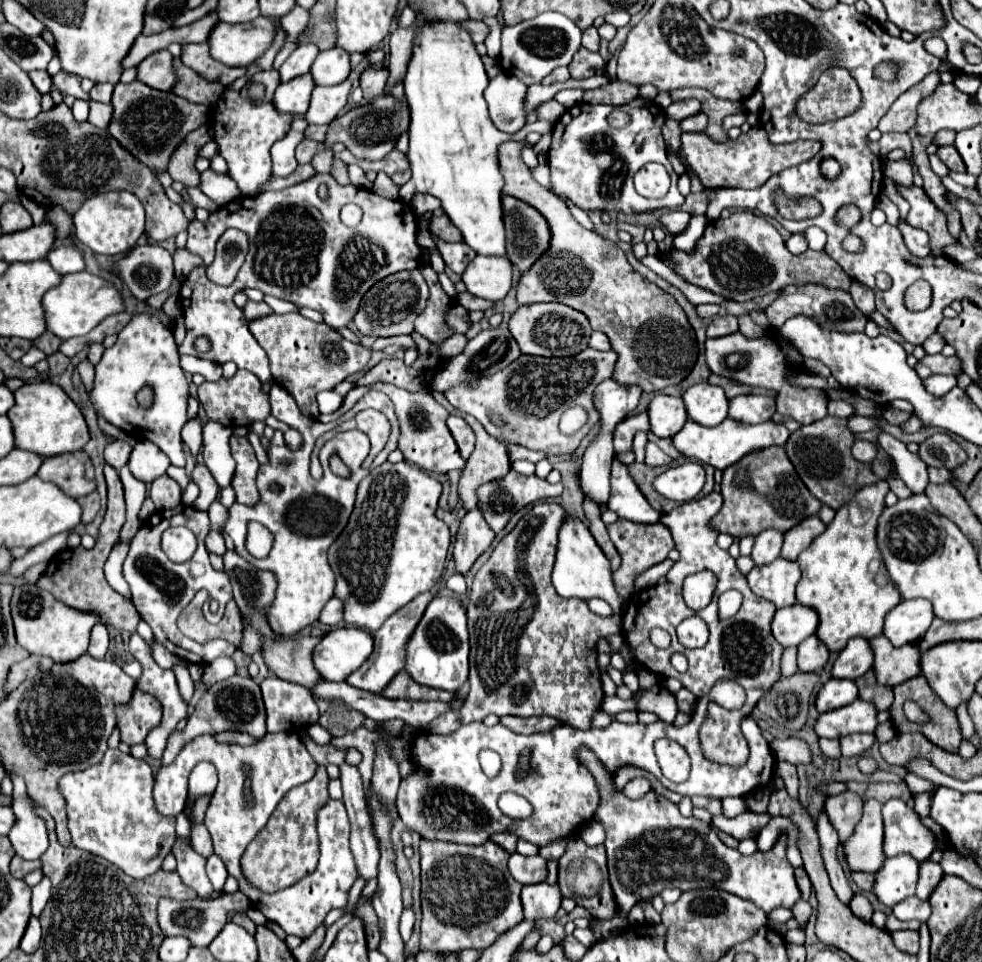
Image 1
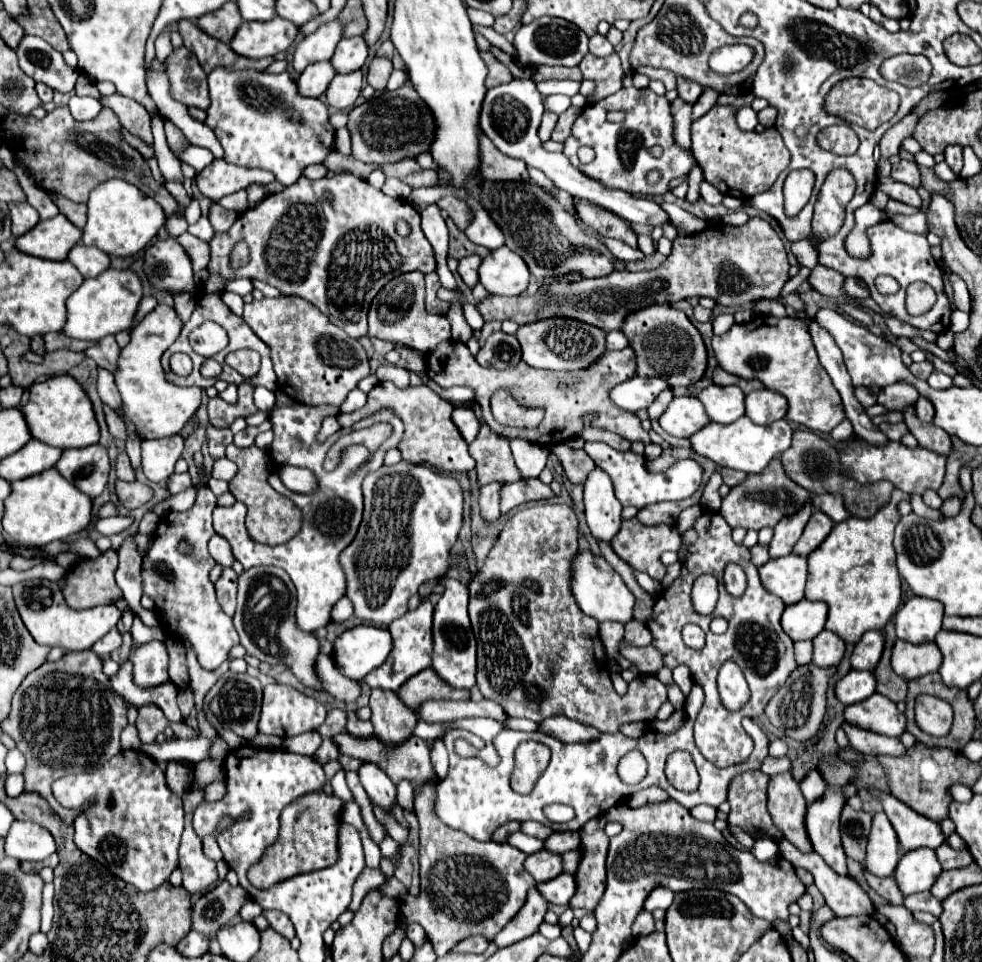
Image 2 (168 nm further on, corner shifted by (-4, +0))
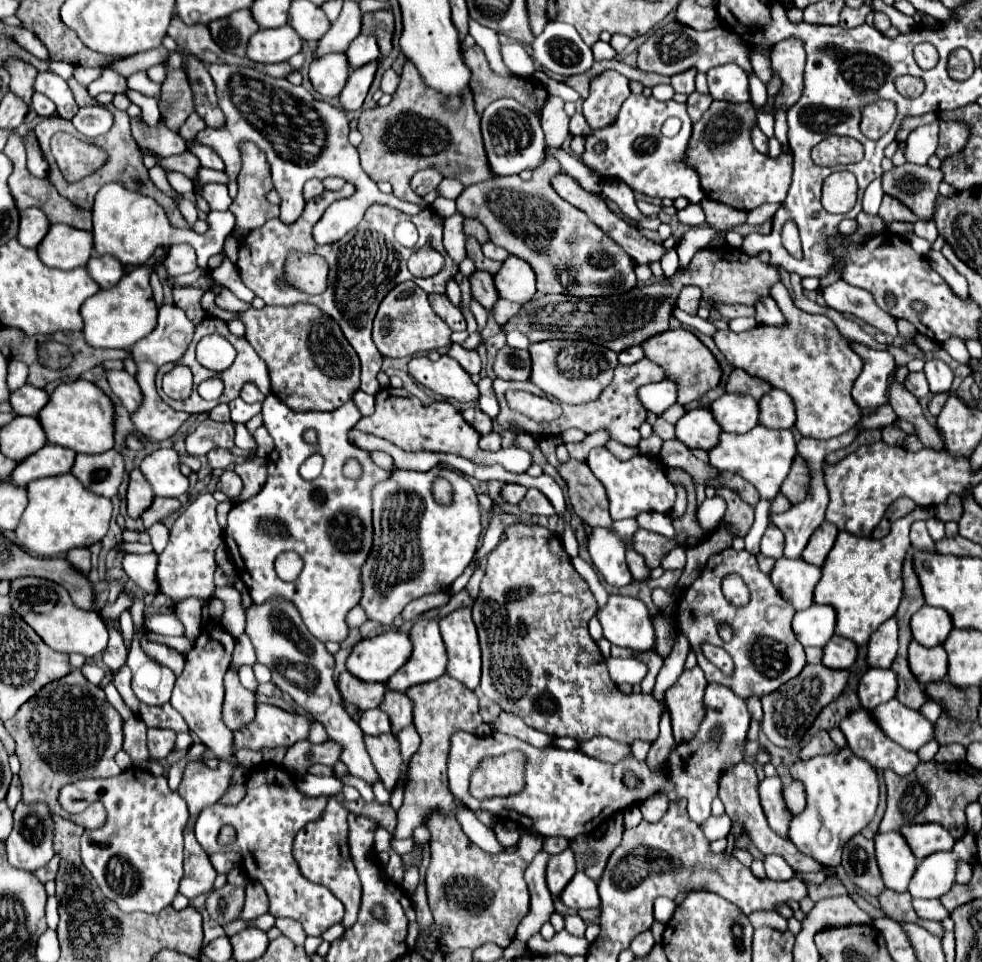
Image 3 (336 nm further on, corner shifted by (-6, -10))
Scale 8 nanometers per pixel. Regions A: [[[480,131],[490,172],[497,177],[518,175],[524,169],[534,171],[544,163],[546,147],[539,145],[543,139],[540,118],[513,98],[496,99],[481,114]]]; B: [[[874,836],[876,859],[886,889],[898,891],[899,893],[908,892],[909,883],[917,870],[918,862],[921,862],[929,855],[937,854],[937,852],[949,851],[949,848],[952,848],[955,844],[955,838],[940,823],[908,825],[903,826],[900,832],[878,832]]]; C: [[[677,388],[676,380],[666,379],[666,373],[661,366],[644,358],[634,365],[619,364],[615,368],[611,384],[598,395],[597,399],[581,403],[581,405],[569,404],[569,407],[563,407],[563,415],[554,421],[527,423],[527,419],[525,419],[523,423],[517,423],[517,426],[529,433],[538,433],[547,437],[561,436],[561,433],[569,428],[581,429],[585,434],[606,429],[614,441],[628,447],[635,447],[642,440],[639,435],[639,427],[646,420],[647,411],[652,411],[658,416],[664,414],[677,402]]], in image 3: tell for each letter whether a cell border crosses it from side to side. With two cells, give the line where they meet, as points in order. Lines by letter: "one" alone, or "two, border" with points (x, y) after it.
A: one
B: two, border (900, 832), (908, 847), (918, 861)
C: two, border (665, 379), (644, 384), (637, 391), (640, 403), (647, 410)

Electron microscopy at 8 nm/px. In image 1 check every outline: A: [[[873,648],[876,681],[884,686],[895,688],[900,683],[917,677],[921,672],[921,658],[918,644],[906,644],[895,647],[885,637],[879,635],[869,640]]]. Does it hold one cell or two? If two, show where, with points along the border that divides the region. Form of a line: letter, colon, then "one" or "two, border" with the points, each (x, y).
A: one

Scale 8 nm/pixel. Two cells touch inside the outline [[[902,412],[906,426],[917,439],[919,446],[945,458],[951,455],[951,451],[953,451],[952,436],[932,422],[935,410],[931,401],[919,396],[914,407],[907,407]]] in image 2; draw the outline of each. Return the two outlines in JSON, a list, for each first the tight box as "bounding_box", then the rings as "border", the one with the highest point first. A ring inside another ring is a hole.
[{"bounding_box":[914,397,935,424],"border":[[[920,397],[914,405],[916,420],[923,422],[923,424],[934,421],[935,410],[931,401]]]},{"bounding_box":[902,407,953,458],"border":[[[907,407],[902,412],[904,413],[904,422],[907,424],[909,432],[917,439],[919,446],[945,458],[951,455],[953,443],[950,434],[935,426],[933,422],[923,424],[923,422],[916,420],[914,407]]]}]

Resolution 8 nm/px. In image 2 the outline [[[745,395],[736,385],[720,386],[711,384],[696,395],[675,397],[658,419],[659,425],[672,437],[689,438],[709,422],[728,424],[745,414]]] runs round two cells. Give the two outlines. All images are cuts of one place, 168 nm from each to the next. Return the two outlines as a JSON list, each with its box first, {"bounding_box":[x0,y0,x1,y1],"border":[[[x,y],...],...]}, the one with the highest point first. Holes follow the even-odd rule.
[{"bounding_box":[695,384,745,424],"border":[[[711,384],[695,395],[703,404],[704,413],[710,422],[728,424],[745,414],[745,395],[736,385],[720,386]]]},{"bounding_box":[658,395,710,438],"border":[[[685,395],[673,398],[658,422],[672,437],[689,438],[707,425],[710,419],[695,395]]]}]

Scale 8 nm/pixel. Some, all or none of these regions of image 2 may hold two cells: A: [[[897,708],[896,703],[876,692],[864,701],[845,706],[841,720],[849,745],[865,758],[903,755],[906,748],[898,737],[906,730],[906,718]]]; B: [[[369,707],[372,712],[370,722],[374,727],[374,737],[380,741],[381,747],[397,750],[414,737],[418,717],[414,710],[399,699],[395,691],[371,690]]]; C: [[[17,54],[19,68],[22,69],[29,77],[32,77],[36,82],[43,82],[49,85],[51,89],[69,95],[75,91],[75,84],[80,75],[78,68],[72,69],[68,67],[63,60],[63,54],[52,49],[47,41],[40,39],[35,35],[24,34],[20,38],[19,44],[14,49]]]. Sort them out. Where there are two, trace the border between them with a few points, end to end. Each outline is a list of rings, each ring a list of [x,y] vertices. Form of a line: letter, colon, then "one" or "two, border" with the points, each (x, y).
A: two, border (842, 724), (853, 724), (867, 731), (897, 738)
B: one
C: one

